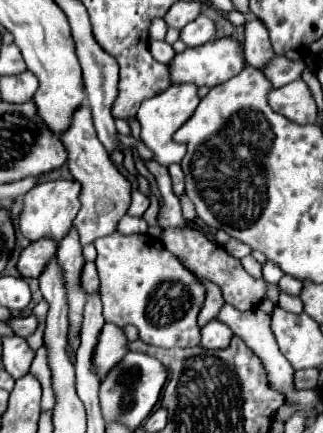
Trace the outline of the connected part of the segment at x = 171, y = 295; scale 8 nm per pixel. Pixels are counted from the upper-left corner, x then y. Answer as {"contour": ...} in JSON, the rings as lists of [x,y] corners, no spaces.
{"contour":[[[115,232],[113,236],[97,238],[97,270],[101,280],[101,302],[103,302],[103,316],[107,322],[117,326],[133,324],[139,330],[139,340],[145,344],[153,344],[159,348],[185,348],[199,344],[199,328],[197,328],[197,314],[205,300],[203,284],[179,262],[175,254],[171,254],[157,238],[149,234],[121,234]]]}

